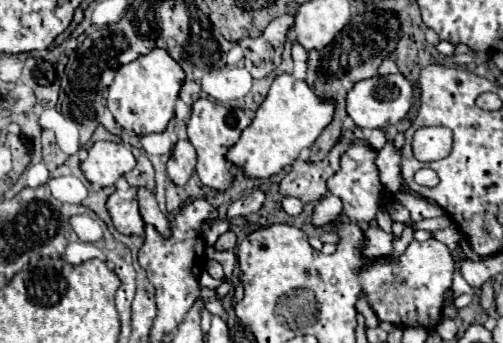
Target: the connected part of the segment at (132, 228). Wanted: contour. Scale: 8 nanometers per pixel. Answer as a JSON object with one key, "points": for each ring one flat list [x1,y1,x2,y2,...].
{"points":[[136,188,116,190,110,194,106,208,114,222,114,228,120,234,136,234,144,236,144,220,138,212,138,194]]}

